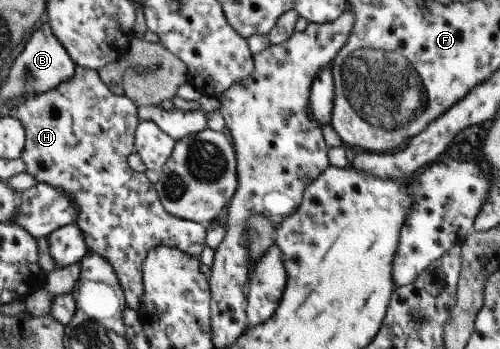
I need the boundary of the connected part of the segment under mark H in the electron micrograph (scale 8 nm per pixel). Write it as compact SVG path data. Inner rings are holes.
M77 67L77 71L75 71L74 76L70 80L57 84L54 88L48 89L47 91L26 97L26 100L21 101L16 109L18 111L17 118L25 130L25 147L22 149L20 156L20 160L25 164L24 172L32 175L38 183L55 187L55 190L67 194L67 196L77 204L77 208L79 208L77 216L79 217L75 219L74 223L75 226L77 226L76 228L81 232L81 237L83 237L83 242L85 242L85 248L87 248L87 254L95 254L95 256L105 258L105 262L111 265L115 277L121 286L124 295L124 305L135 310L142 302L143 284L141 268L147 252L157 246L167 246L169 248L178 248L183 251L183 254L187 254L187 256L199 258L199 254L201 254L203 248L205 248L205 229L202 225L194 223L193 221L177 219L177 217L171 217L169 213L166 213L158 201L154 184L147 180L145 174L137 173L134 169L131 169L128 164L128 155L134 151L134 131L136 125L140 122L137 108L127 96L111 93L107 89L107 86L99 79L96 70Z

